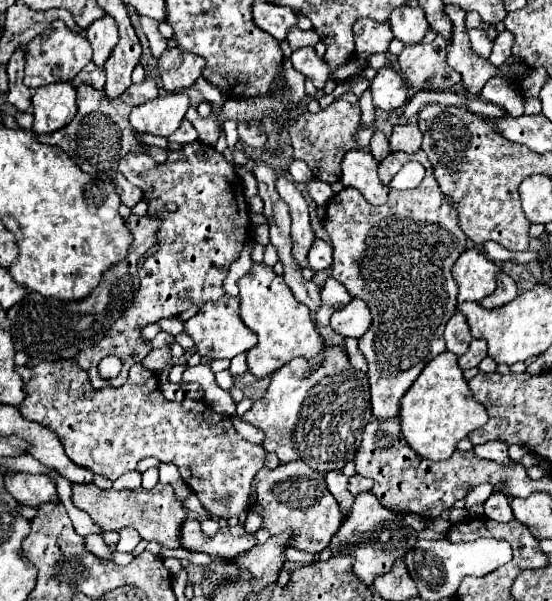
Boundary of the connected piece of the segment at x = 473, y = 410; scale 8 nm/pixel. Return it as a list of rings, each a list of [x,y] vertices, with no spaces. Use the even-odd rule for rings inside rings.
[[[444,351],[422,369],[422,375],[418,375],[418,379],[400,399],[400,419],[402,433],[414,451],[426,459],[442,461],[456,451],[456,443],[460,439],[488,421],[488,413],[472,397],[472,391],[462,377],[462,369],[458,367],[458,357]]]

